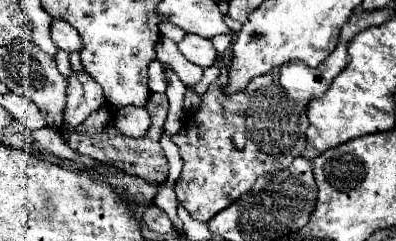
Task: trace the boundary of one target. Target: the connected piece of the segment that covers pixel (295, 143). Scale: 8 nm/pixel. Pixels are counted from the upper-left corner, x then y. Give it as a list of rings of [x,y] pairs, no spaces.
[[[340,42],[318,68],[288,62],[250,80],[246,90],[226,94],[224,86],[228,84],[232,64],[232,48],[228,48],[222,54],[220,76],[208,86],[200,108],[186,116],[180,132],[172,136],[184,160],[182,174],[176,180],[176,198],[188,214],[194,220],[210,222],[212,216],[238,200],[242,192],[250,190],[258,176],[288,168],[306,148],[308,102],[322,96],[348,62],[348,42]]]

